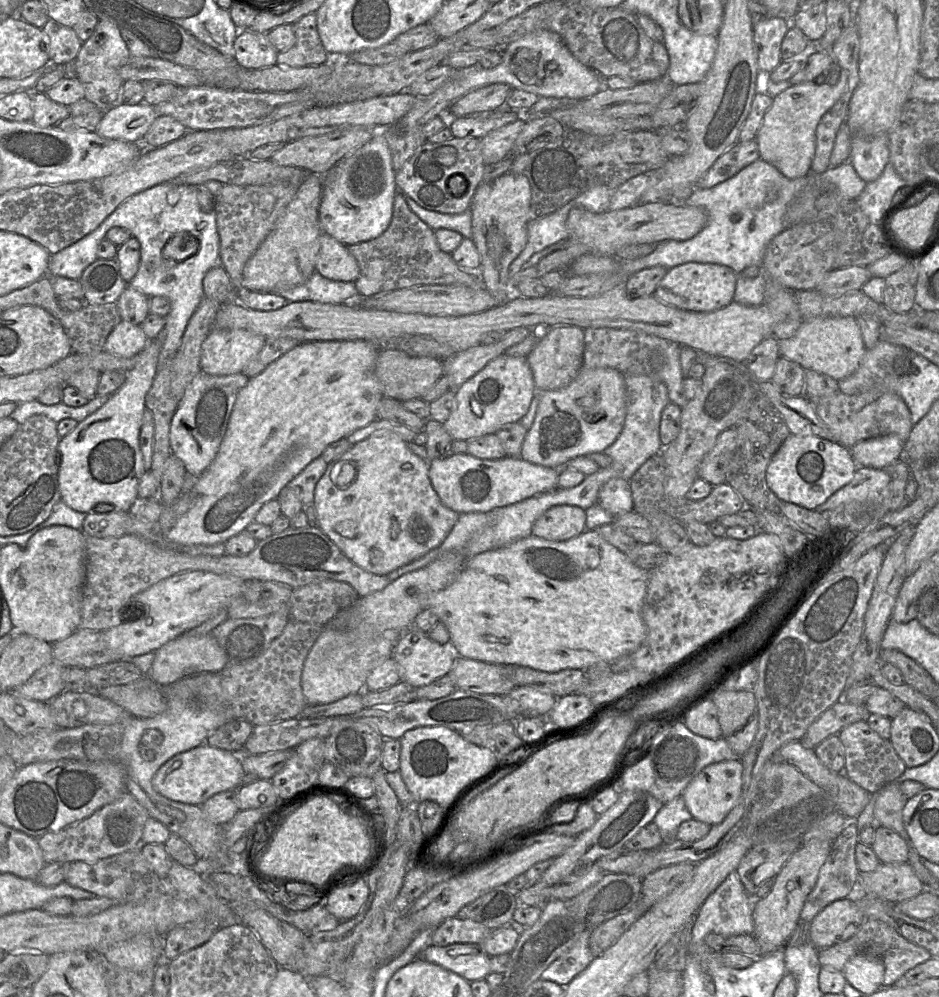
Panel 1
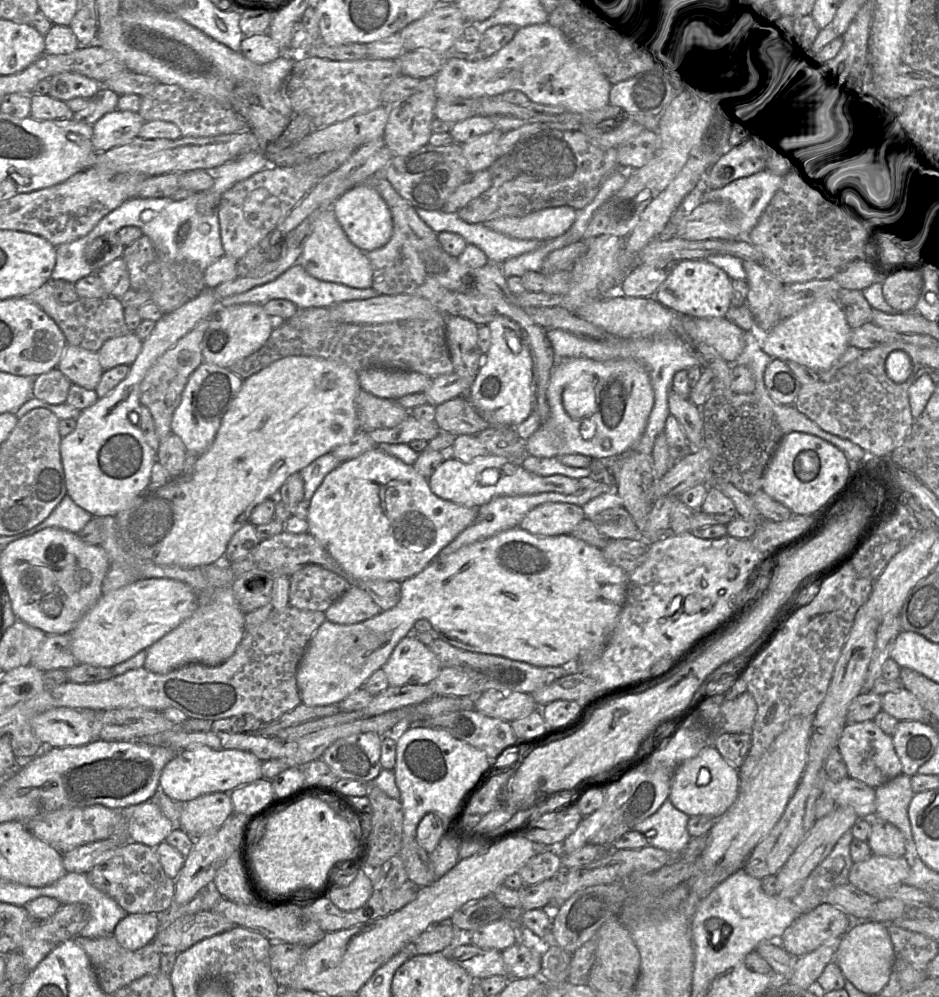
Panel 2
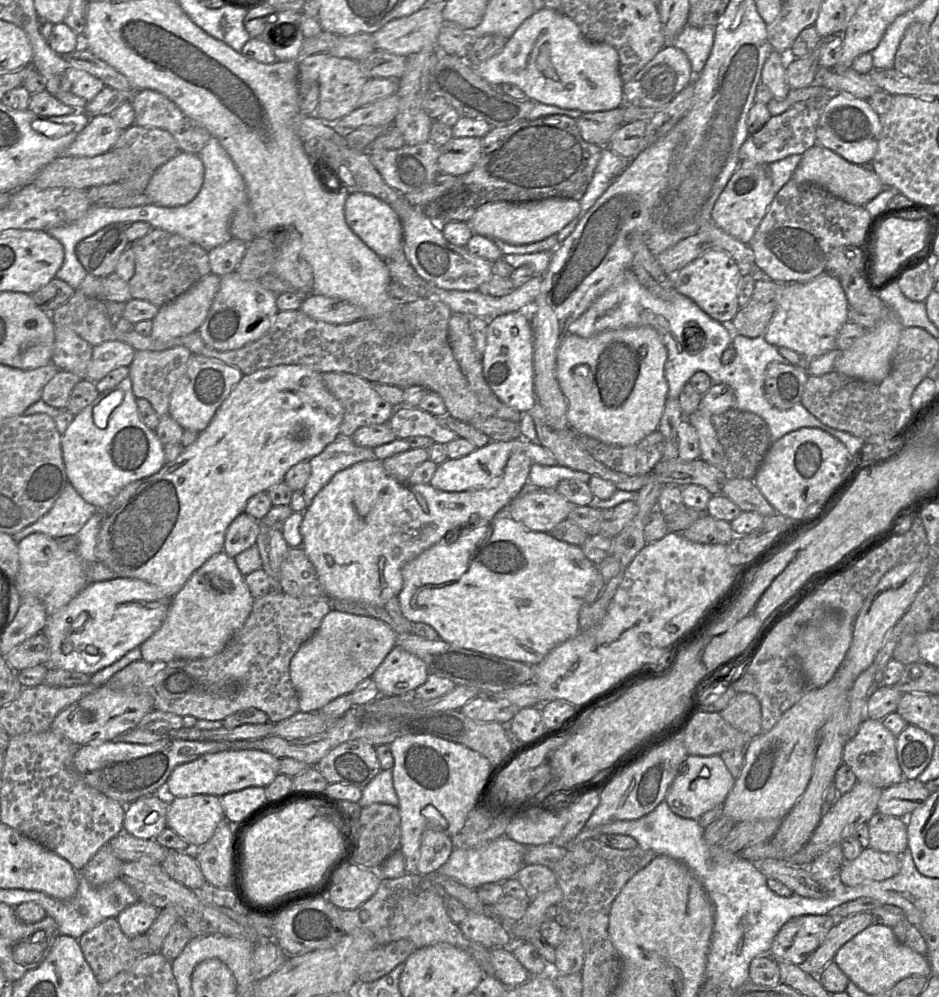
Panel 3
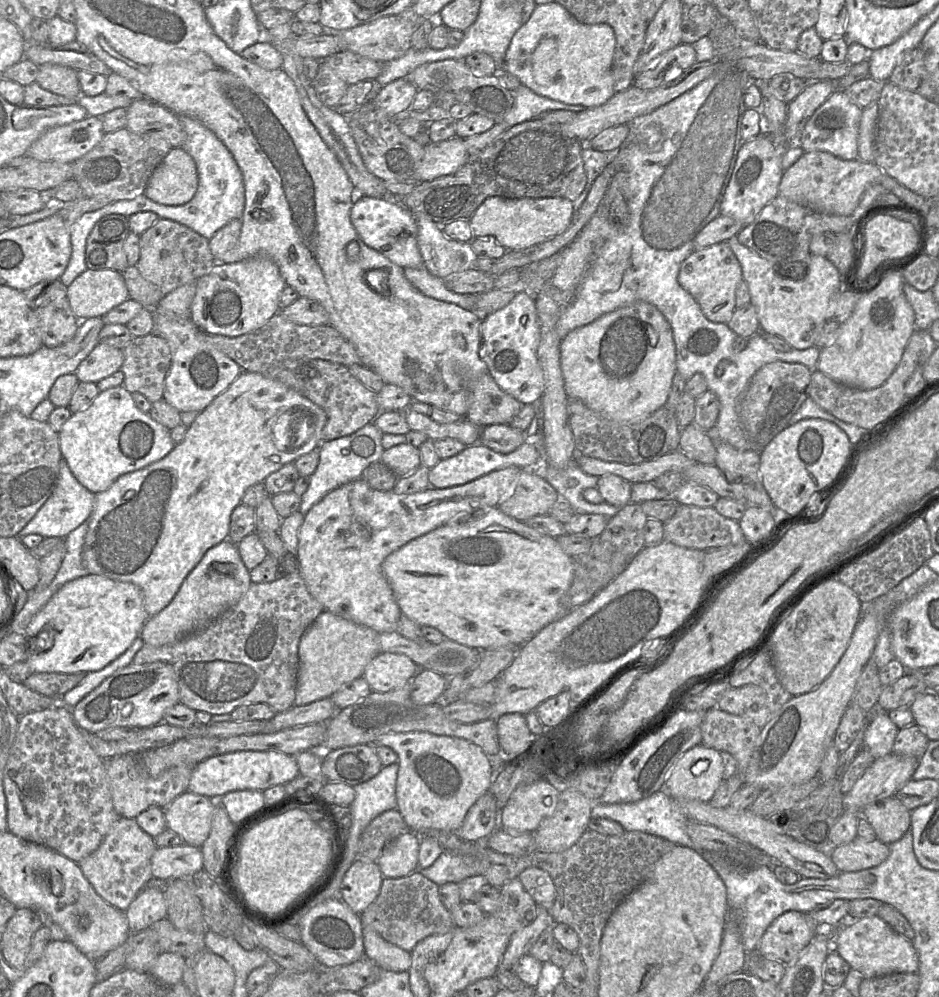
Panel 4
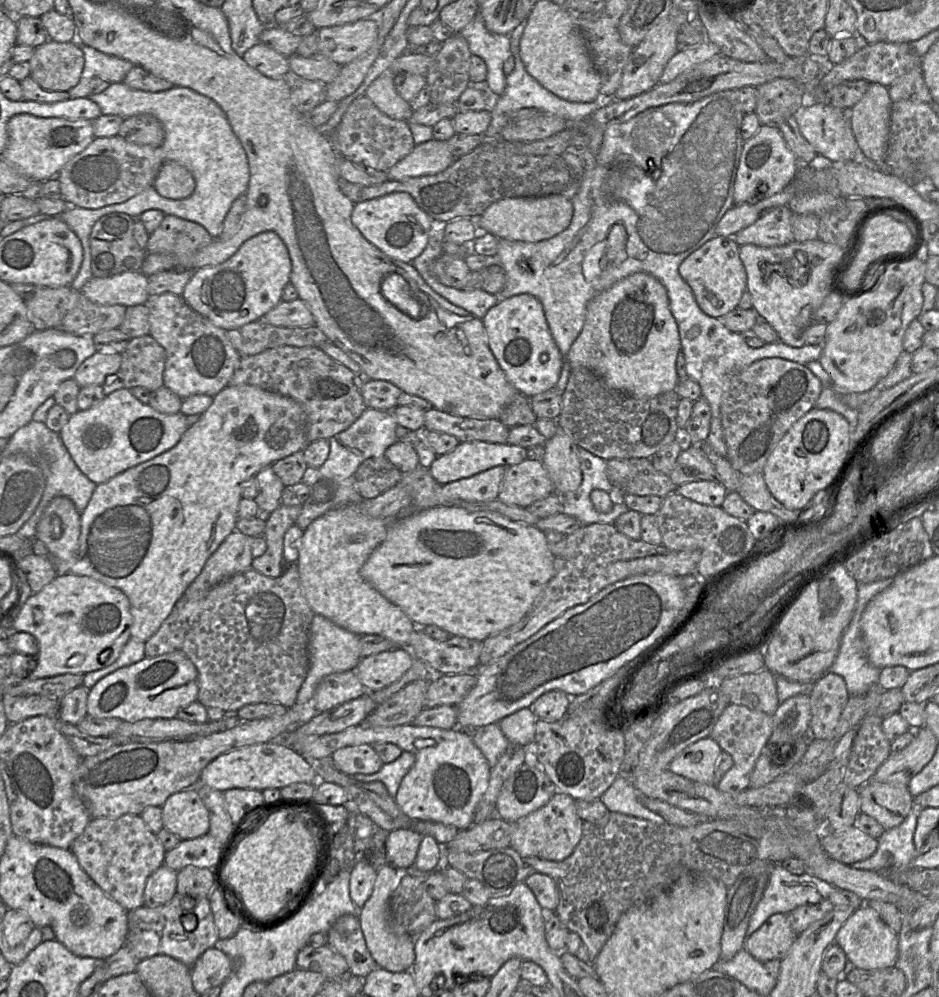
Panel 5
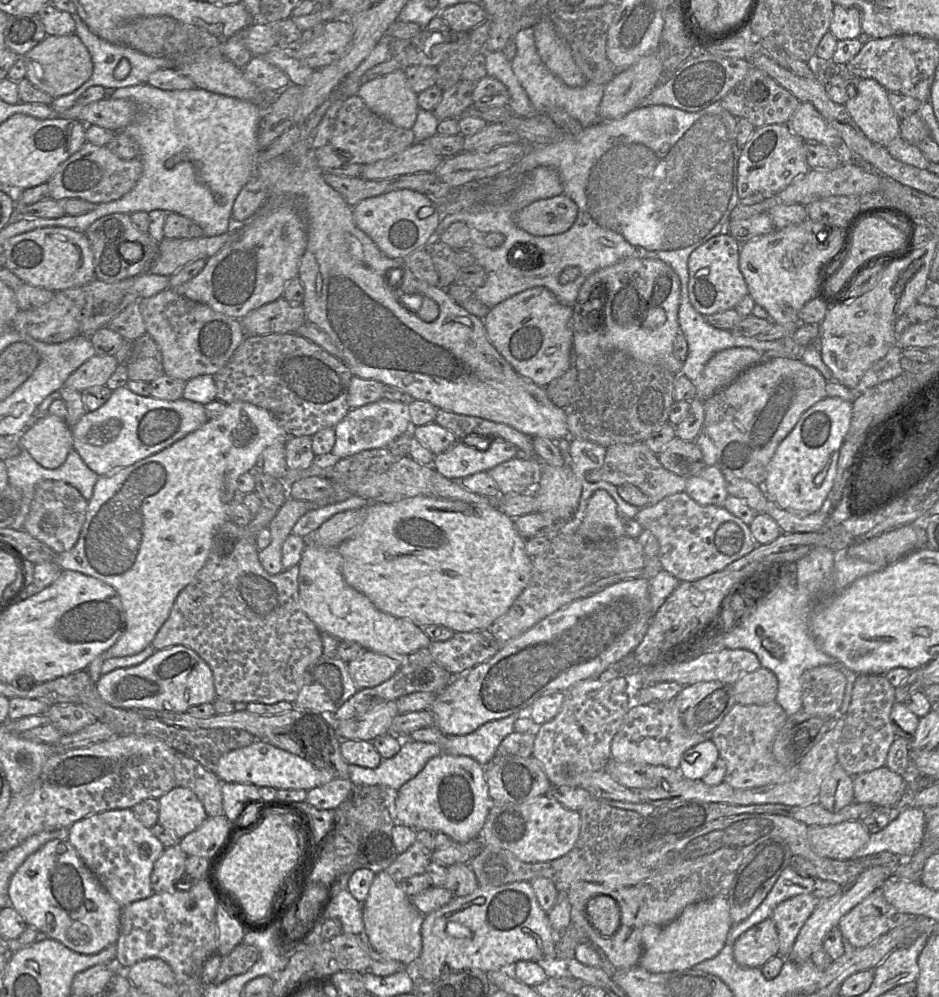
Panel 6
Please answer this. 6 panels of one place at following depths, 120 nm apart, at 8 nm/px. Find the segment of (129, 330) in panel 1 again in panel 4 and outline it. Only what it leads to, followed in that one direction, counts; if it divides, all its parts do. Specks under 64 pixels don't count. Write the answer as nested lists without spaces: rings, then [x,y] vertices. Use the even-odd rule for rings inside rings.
[[[98,343],[74,373],[80,382],[97,383],[119,371],[123,362],[123,350]]]

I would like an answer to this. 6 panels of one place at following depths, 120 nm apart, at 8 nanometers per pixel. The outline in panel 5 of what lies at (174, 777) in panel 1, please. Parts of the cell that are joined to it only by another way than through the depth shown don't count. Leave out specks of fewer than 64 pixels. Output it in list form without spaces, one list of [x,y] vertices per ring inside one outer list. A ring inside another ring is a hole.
[[[269,741],[233,749],[212,760],[201,772],[199,784],[225,792],[233,788],[282,789],[293,783],[317,783],[314,764],[290,747],[278,741]]]

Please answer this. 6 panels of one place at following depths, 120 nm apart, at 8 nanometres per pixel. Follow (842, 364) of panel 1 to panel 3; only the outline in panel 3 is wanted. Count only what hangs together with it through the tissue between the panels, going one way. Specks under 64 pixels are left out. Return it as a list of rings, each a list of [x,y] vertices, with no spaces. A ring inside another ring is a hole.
[[[825,271],[806,282],[780,282],[780,283],[785,283],[785,288],[783,290],[782,296],[778,301],[776,311],[763,334],[763,337],[765,338],[766,342],[776,347],[785,347],[791,349],[803,356],[806,356],[807,358],[816,358],[836,349],[837,335],[843,324],[848,321],[848,312],[849,312],[849,303],[846,299],[844,290],[842,288],[839,279],[829,275]]]

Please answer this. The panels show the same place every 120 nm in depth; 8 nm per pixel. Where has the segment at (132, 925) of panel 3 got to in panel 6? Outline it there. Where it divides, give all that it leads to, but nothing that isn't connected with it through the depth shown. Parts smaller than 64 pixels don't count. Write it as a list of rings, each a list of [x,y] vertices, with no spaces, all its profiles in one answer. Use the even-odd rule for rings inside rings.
[[[179,844],[165,848],[156,860],[150,875],[153,893],[167,892],[177,889],[177,885],[184,880],[187,855]]]

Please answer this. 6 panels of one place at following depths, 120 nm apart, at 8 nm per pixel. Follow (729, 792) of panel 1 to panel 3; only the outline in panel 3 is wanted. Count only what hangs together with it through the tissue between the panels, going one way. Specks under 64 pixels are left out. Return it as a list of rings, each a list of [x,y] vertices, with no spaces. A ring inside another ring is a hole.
[[[687,755],[668,788],[664,801],[676,815],[697,820],[702,814],[723,804],[733,788],[735,778],[719,755]]]

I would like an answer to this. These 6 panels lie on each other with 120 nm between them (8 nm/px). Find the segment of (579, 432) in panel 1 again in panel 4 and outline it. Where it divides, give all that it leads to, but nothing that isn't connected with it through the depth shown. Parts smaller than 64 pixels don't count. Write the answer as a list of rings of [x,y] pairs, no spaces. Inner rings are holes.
[[[636,301],[570,331],[559,344],[560,367],[568,397],[580,399],[601,416],[636,423],[662,407],[676,372],[671,326],[651,303]],[[571,461],[565,468],[555,468],[542,463],[532,469],[557,491],[560,498],[569,502],[575,513],[613,517],[621,508],[607,502],[591,503],[584,499],[583,491],[596,488],[599,477],[583,472],[576,461]]]

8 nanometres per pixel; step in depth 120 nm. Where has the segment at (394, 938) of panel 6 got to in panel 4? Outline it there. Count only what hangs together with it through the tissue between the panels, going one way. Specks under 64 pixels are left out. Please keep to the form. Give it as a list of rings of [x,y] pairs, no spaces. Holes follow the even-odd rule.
[[[363,927],[365,957],[376,963],[382,970],[392,972],[408,971],[411,953],[384,940],[371,927]]]

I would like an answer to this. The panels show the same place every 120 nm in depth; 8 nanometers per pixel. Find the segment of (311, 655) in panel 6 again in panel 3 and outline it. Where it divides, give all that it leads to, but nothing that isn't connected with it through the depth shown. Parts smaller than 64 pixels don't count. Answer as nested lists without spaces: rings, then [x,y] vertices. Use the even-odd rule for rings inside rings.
[[[272,591],[254,600],[246,622],[220,653],[208,658],[177,659],[170,662],[152,663],[141,659],[114,674],[106,684],[114,689],[142,689],[153,698],[155,710],[183,717],[222,721],[239,710],[256,708],[265,712],[269,721],[275,724],[299,711],[298,695],[290,678],[290,662],[331,609],[332,600],[327,595],[293,597],[283,591]]]

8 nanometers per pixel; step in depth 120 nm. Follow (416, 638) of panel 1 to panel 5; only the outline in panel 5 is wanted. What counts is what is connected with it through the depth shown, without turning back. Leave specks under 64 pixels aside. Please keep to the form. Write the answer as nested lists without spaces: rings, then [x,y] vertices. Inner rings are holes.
[[[394,648],[363,657],[355,672],[368,692],[397,682],[412,666],[414,656],[407,648]]]

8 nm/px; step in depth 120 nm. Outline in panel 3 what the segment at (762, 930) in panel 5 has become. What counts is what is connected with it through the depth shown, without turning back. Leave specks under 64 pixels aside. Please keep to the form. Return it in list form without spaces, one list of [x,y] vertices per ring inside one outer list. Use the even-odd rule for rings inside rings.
[[[831,914],[795,916],[781,927],[769,953],[774,958],[801,965],[835,924],[836,918]]]

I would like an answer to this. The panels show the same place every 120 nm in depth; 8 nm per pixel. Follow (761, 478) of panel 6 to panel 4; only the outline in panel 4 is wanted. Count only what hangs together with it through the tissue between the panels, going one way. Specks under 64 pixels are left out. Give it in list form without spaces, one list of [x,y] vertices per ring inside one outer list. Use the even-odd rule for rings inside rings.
[[[776,361],[764,365],[736,399],[736,412],[750,440],[750,450],[761,453],[771,440],[788,427],[790,418],[808,397],[812,371],[803,364]]]

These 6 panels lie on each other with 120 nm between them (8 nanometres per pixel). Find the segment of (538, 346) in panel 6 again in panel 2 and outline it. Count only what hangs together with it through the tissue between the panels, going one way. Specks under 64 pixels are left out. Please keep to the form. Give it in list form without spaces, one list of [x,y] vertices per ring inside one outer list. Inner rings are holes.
[[[496,316],[488,324],[491,346],[467,397],[489,425],[517,426],[533,412],[533,370],[526,332],[506,316]]]

